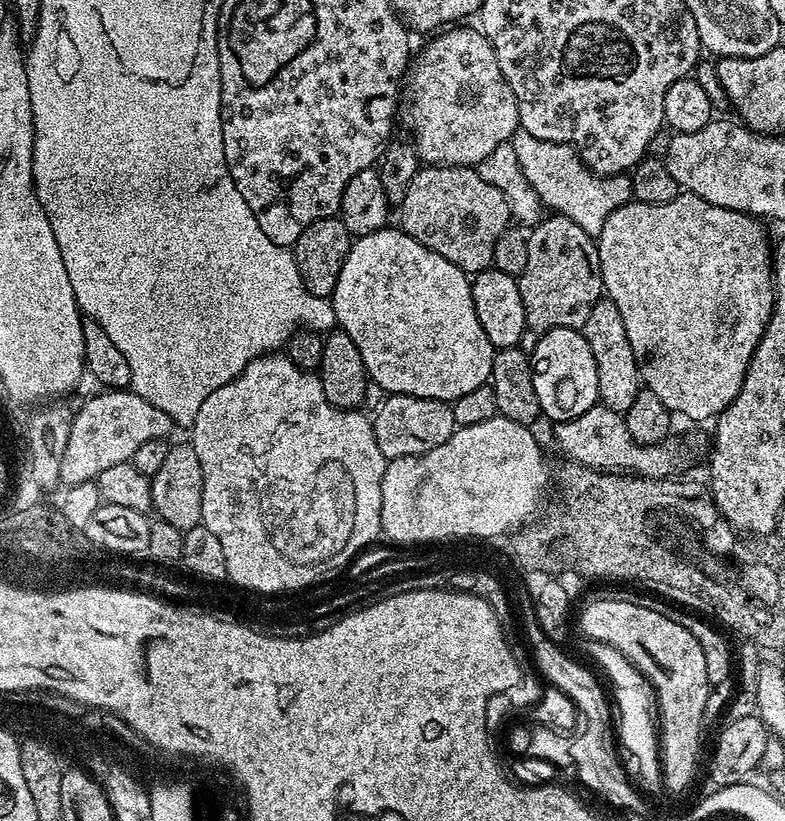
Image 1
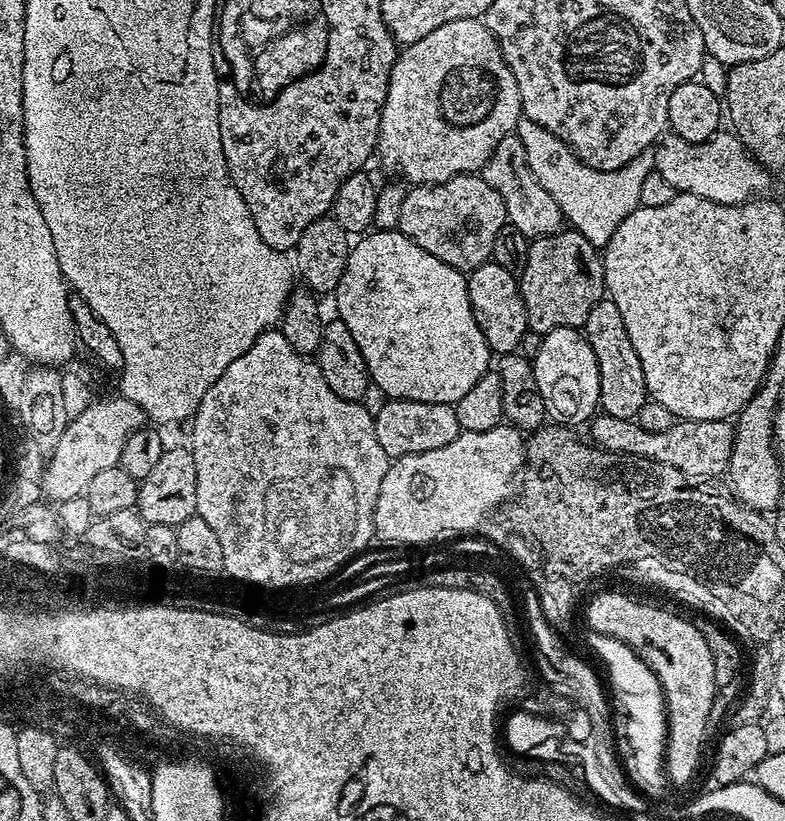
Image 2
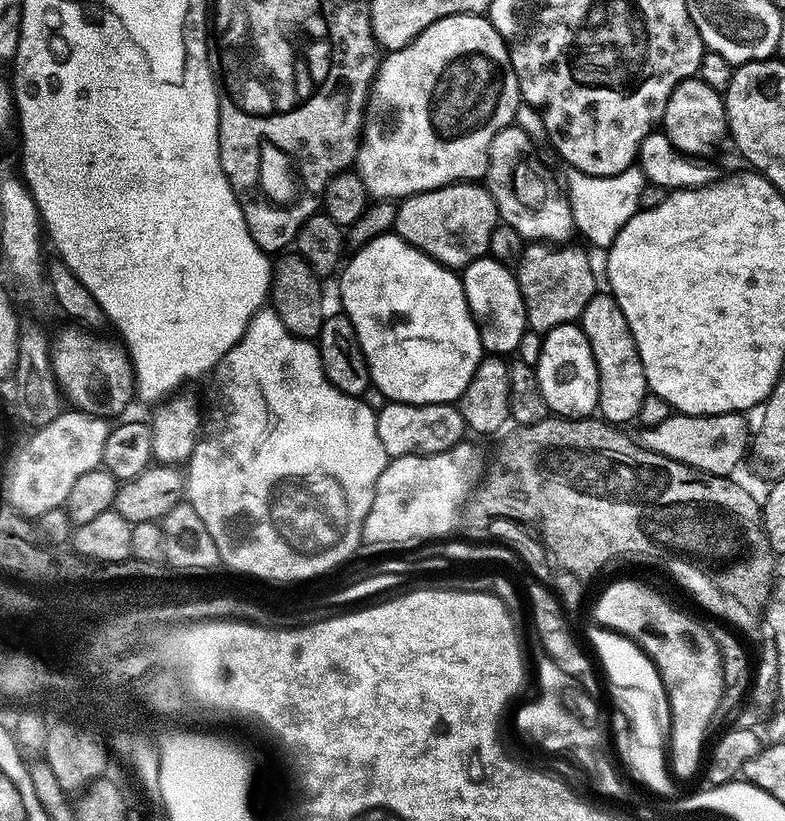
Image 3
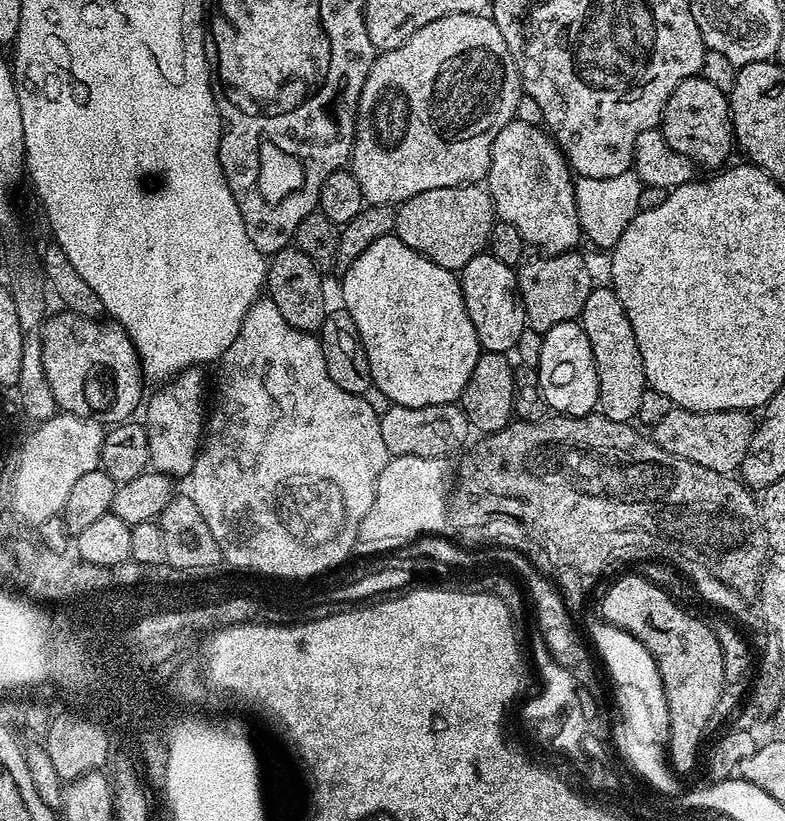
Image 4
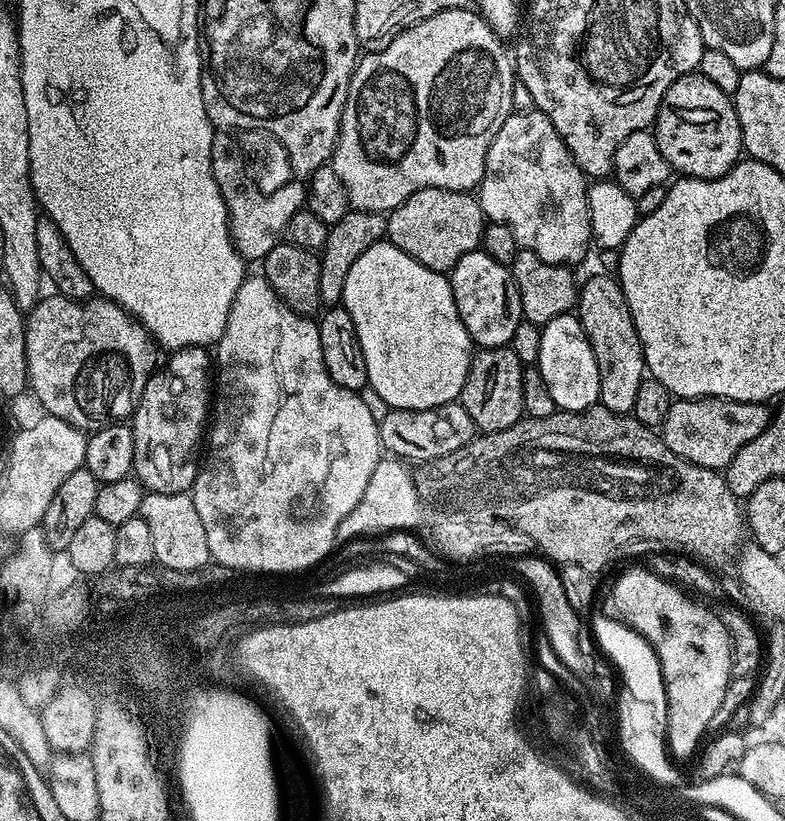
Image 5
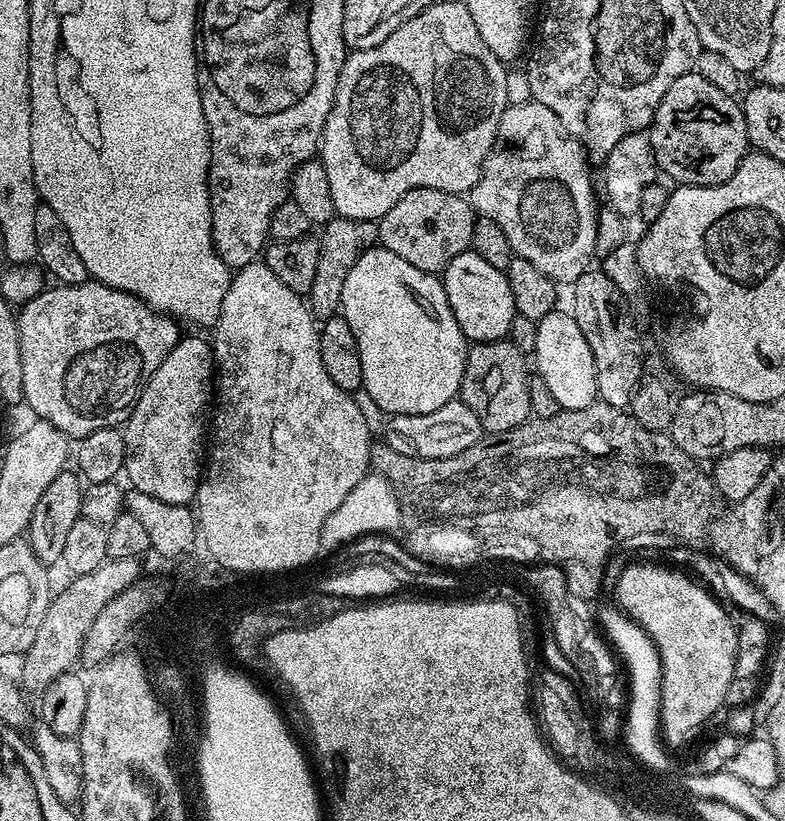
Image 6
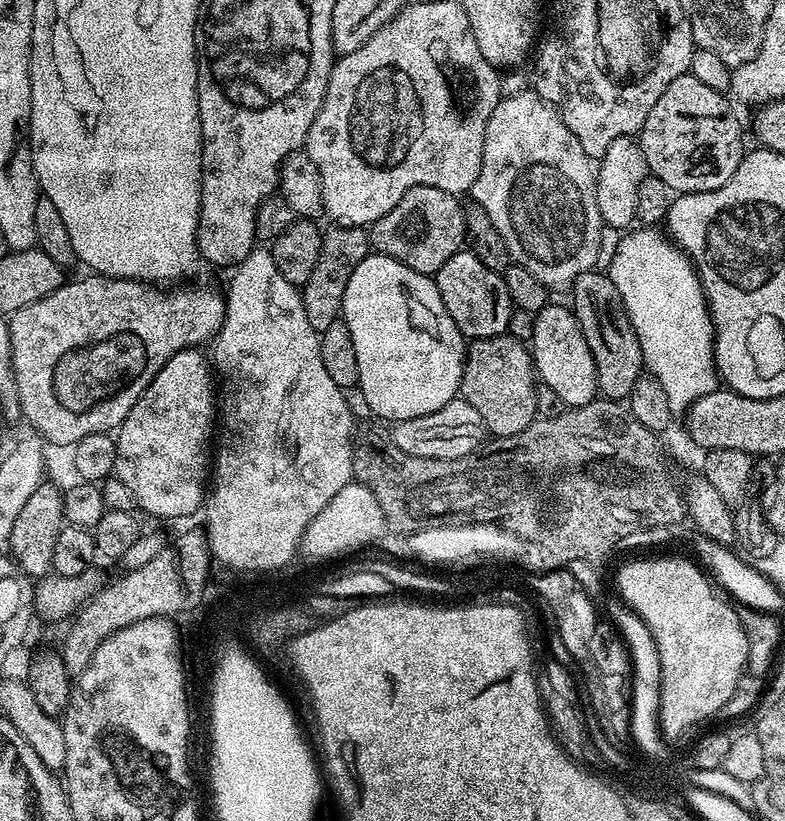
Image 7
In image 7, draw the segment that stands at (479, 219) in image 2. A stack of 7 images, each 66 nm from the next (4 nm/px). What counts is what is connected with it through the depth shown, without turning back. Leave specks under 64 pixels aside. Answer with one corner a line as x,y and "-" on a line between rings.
414,186
402,194
402,202
390,210
390,214
382,214
382,218
375,220
370,226
370,244
381,256
389,256
402,266
410,266
423,276
435,277
442,266
446,266
449,258
454,258
454,254
465,247
464,231
466,222
464,221
464,204
461,197
455,192
438,190
434,186

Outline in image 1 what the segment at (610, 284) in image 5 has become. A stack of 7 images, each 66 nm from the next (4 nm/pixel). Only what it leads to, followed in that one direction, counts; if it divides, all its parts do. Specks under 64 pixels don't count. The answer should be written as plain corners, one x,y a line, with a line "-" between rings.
602,298
594,310
590,310
590,318
586,318
582,331
586,342
590,342
590,350
594,350
594,362
598,366
599,403
621,414
628,412
634,398
638,398
642,390
642,377
640,364
634,358
634,350
630,350
630,338
626,338
622,310
618,310
612,300

